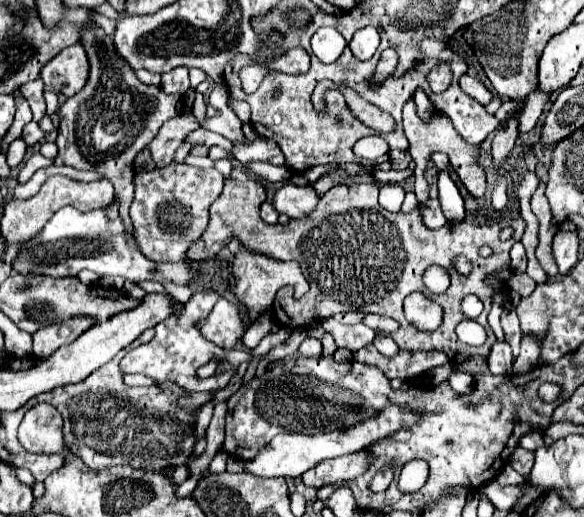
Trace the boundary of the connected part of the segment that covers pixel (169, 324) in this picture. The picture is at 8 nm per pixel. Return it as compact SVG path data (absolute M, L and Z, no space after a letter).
M199 292L193 296L191 300L191 306L185 306L185 310L181 312L181 316L171 316L171 318L165 318L161 324L155 326L157 334L151 342L147 344L141 344L137 346L133 352L127 352L125 358L121 360L121 370L125 374L145 374L145 376L151 376L153 380L157 382L165 382L165 380L171 380L175 384L179 384L181 388L185 388L187 392L209 392L209 390L221 390L229 384L229 380L237 373L237 369L231 369L223 372L220 375L213 375L211 377L201 380L196 374L196 370L202 365L207 364L211 358L217 358L218 360L227 360L232 364L242 364L246 361L249 364L253 361L253 357L249 352L244 350L227 350L221 349L212 342L205 340L195 322L205 318L211 308L215 306L215 302L219 300L217 294L213 292Z

